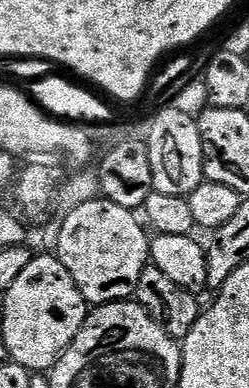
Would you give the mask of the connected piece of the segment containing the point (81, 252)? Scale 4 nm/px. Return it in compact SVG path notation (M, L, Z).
M102 198L72 208L66 215L59 224L57 255L65 270L69 270L73 282L77 282L77 290L81 290L88 305L98 306L132 299L137 290L137 282L141 282L141 270L145 270L149 263L149 232L140 217L132 209L117 206Z

